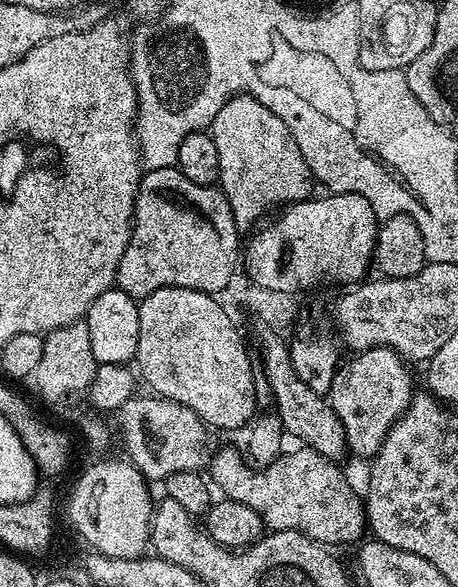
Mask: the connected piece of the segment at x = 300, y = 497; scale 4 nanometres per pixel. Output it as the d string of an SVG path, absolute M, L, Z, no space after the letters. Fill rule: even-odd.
M307 446L298 448L291 453L284 452L265 467L249 469L248 460L242 452L240 454L231 447L225 447L210 456L207 475L228 500L253 509L268 530L298 531L328 547L343 543L356 544L367 529L362 496L355 493L334 460L323 457Z

